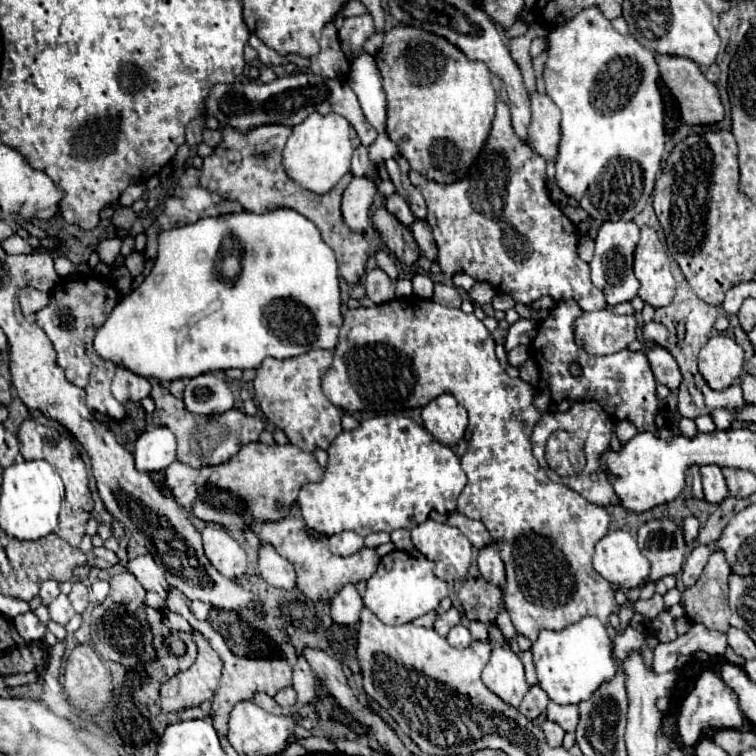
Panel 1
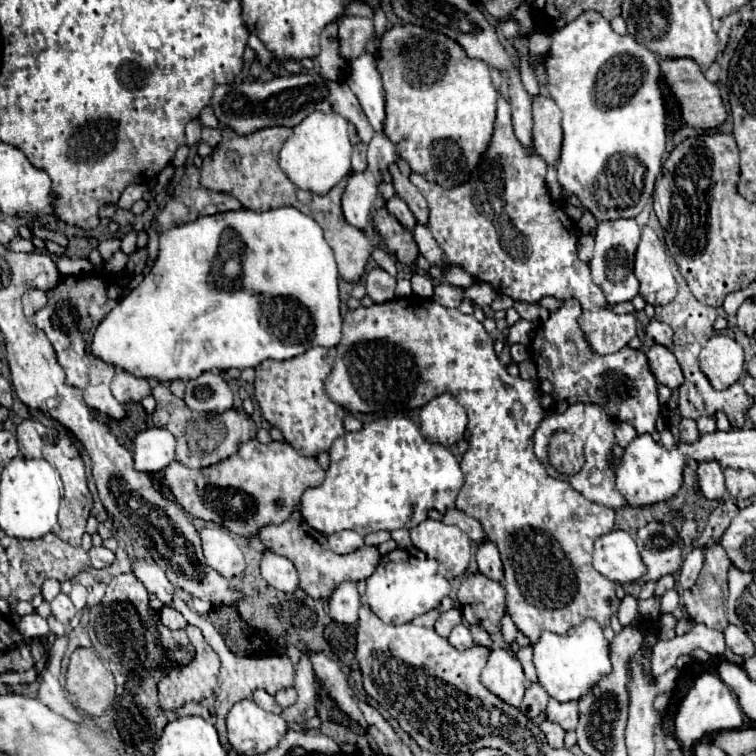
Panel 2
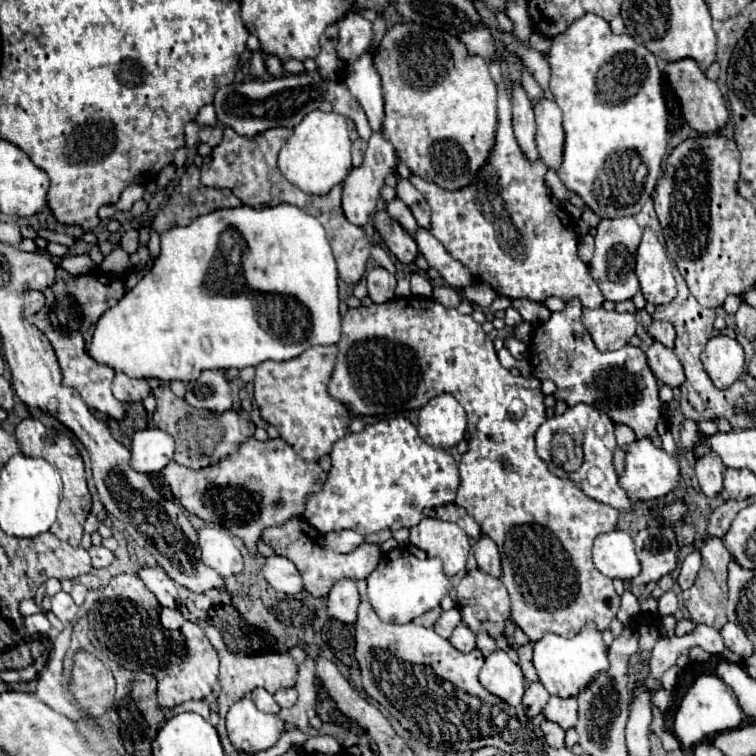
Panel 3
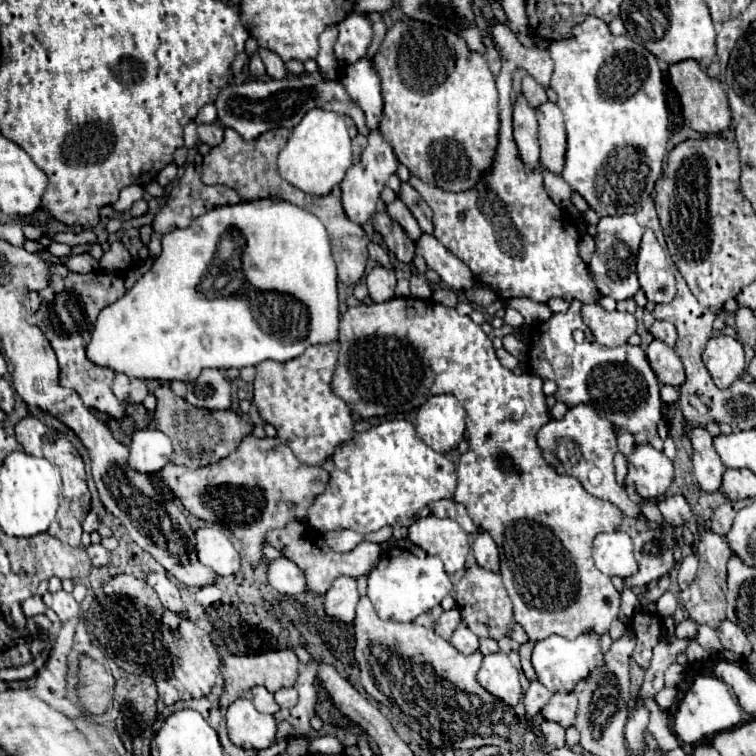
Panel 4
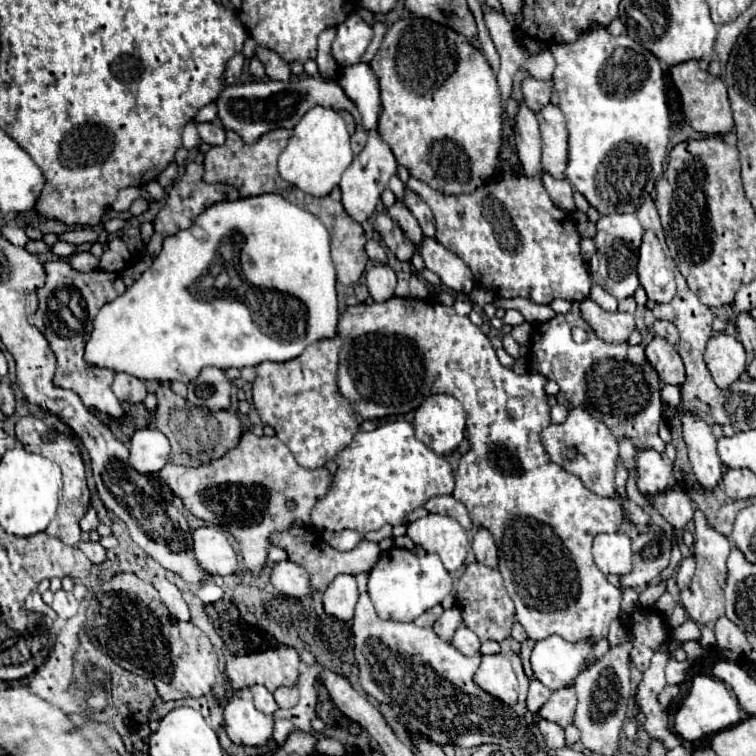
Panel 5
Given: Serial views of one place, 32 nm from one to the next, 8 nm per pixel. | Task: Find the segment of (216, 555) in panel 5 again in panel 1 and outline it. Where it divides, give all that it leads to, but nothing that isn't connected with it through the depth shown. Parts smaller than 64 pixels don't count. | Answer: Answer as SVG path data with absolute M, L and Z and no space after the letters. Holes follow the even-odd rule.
M206 526L202 530L204 552L216 570L228 578L242 578L248 562L242 546L222 526Z

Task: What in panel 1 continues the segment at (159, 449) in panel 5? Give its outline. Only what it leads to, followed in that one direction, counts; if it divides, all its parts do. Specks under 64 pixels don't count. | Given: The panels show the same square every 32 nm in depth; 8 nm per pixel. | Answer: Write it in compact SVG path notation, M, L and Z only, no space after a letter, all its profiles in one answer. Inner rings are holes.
M166 426L140 434L134 446L136 468L142 472L166 470L176 460L176 438Z

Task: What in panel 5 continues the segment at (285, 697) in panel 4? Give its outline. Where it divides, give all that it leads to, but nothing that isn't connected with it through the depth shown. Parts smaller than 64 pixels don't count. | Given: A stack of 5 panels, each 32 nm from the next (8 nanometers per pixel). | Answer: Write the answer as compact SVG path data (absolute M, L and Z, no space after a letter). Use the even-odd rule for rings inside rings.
M282 686L282 688L278 688L274 692L274 698L276 698L276 702L278 702L280 708L292 708L292 706L298 704L298 690Z

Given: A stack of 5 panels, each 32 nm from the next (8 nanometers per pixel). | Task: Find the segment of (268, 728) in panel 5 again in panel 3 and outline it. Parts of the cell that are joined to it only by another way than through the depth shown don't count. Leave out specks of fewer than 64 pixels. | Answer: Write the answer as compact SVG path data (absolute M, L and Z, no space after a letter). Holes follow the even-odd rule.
M242 698L230 706L226 728L234 748L246 754L272 748L284 734L284 722L276 714L260 712L250 698Z

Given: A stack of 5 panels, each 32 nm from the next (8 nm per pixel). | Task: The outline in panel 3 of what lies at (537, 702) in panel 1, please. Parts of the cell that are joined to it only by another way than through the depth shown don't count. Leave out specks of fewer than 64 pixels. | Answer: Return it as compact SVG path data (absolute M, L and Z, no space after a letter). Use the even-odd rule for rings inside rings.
M532 682L532 684L526 688L524 700L522 700L522 706L524 706L524 710L526 710L526 716L528 716L528 718L538 716L538 714L544 710L548 698L550 698L550 694L546 692L546 688L544 688L540 682Z

